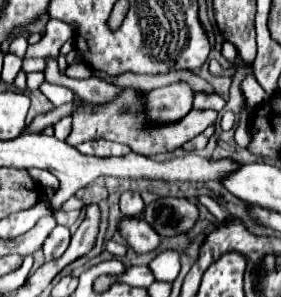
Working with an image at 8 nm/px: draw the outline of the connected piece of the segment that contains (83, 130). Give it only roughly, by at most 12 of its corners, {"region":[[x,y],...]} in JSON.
{"region":[[140,92],[84,106],[70,146],[88,140],[128,144],[156,156],[206,130],[218,112],[192,110],[176,124],[150,128]]}

